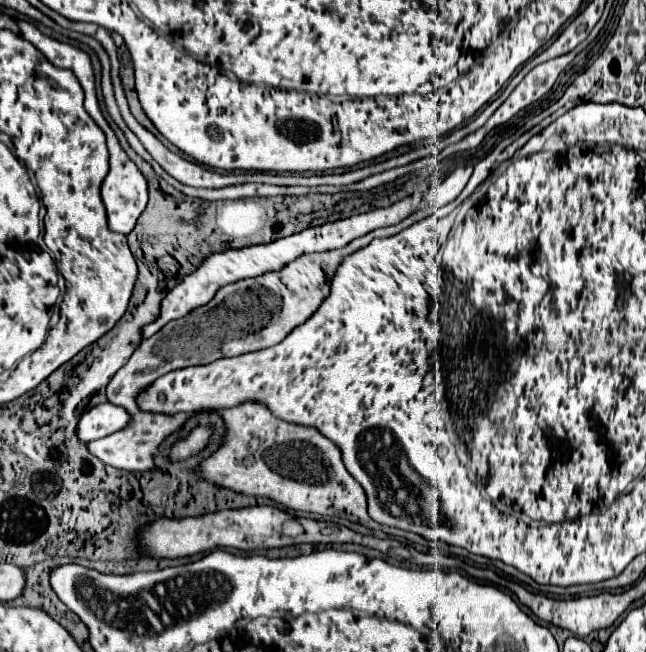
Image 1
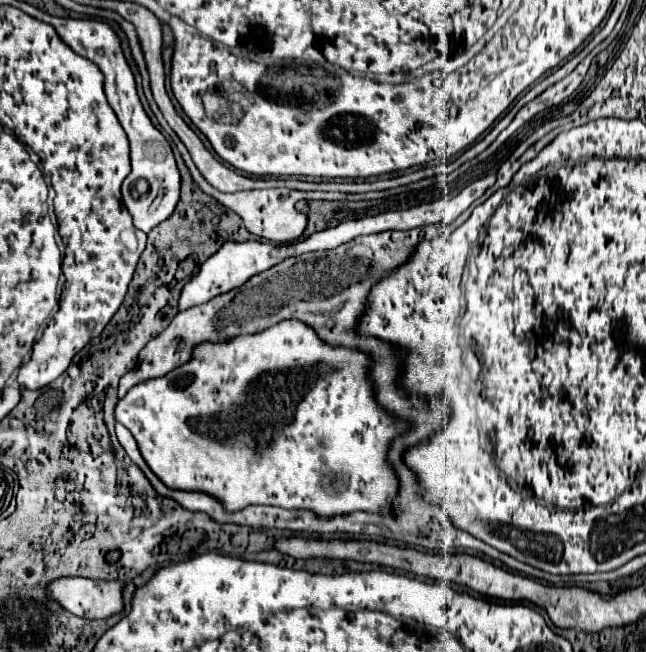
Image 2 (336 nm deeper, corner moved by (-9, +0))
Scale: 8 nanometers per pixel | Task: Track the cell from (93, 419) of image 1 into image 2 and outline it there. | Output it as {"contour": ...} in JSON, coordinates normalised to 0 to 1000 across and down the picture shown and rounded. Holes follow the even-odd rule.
{"contour":[[[463,491],[432,494],[429,500],[413,503],[410,509],[398,509],[392,515],[367,515],[351,528],[314,528],[305,531],[299,549],[271,564],[265,574],[252,580],[237,580],[231,586],[218,586],[200,598],[178,626],[178,644],[187,647],[203,666],[212,672],[218,696],[228,702],[231,718],[262,745],[274,752],[308,752],[339,764],[351,782],[373,782],[385,773],[420,773],[435,779],[481,779],[491,788],[515,791],[515,788],[540,788],[550,782],[590,785],[602,776],[602,767],[615,758],[615,736],[596,709],[596,696],[608,669],[615,669],[627,650],[615,641],[602,638],[590,629],[577,610],[577,589],[571,580],[574,552],[540,534],[515,534],[506,531],[491,512]]]}

